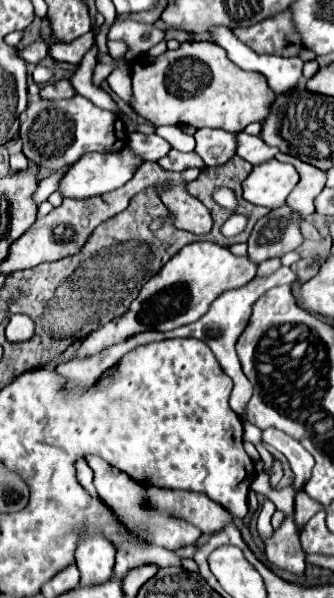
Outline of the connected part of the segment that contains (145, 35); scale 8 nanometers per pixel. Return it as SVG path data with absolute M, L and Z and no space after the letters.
M133 20L117 22L107 34L109 40L125 42L125 46L127 46L125 58L127 60L135 60L135 58L147 54L147 50L151 46L155 46L157 42L161 42L163 36L165 36L165 32L155 28L153 24L141 24L141 22L133 22Z

